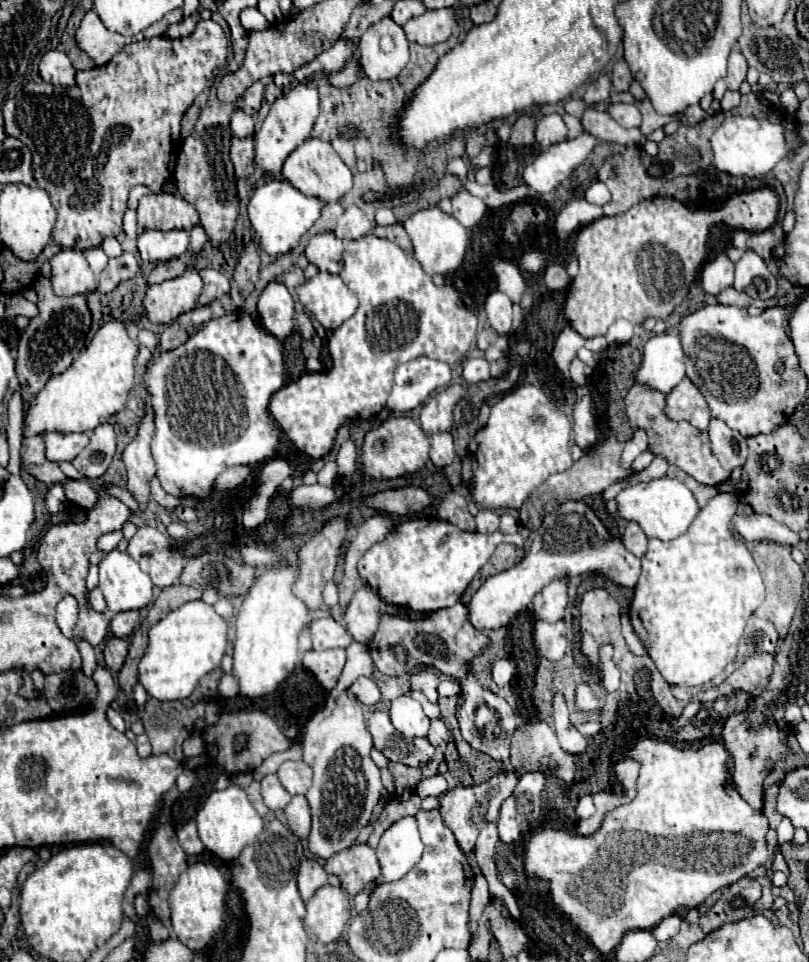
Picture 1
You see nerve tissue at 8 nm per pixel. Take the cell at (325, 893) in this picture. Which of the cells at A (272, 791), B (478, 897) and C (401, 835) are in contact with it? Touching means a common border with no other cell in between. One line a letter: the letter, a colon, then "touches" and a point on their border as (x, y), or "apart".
A: apart
B: apart
C: apart

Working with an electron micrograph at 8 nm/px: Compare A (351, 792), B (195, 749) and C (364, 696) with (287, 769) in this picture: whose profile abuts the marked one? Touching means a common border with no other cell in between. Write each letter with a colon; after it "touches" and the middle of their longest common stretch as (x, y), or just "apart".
A: touches (312, 774)
B: apart
C: apart

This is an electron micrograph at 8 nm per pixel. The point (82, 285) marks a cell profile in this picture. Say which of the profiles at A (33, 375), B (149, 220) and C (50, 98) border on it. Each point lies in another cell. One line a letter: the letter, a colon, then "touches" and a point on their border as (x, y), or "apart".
A: touches (63, 296)
B: apart
C: touches (72, 248)

